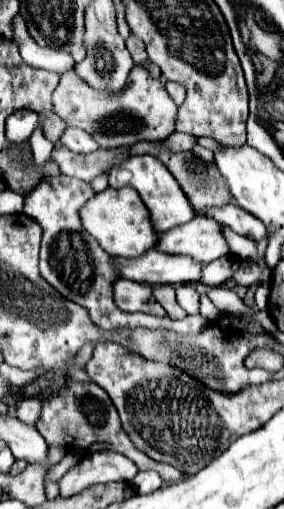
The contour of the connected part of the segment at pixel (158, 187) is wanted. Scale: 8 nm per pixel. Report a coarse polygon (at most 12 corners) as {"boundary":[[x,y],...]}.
{"boundary":[[153,154],[113,168],[109,186],[135,188],[155,232],[197,214]]}

